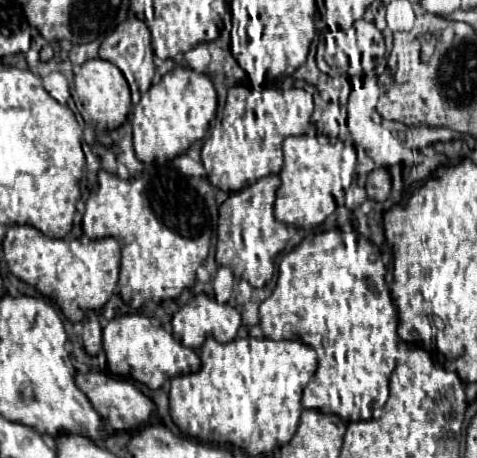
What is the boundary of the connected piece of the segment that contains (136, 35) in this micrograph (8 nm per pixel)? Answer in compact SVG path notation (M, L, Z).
M125 20L121 22L113 34L109 34L101 46L99 46L99 58L115 64L123 76L127 78L133 94L141 94L151 86L151 78L155 76L155 64L153 64L153 48L151 48L151 32L141 20Z

